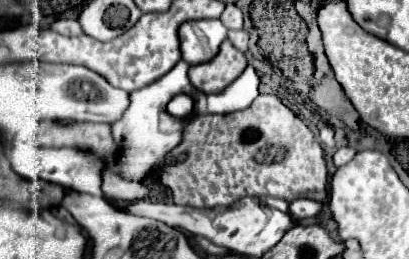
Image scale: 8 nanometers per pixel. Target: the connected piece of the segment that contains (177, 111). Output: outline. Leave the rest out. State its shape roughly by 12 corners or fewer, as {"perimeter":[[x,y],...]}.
{"perimeter":[[177,95],[169,103],[173,117],[185,119],[193,113],[193,97]]}

